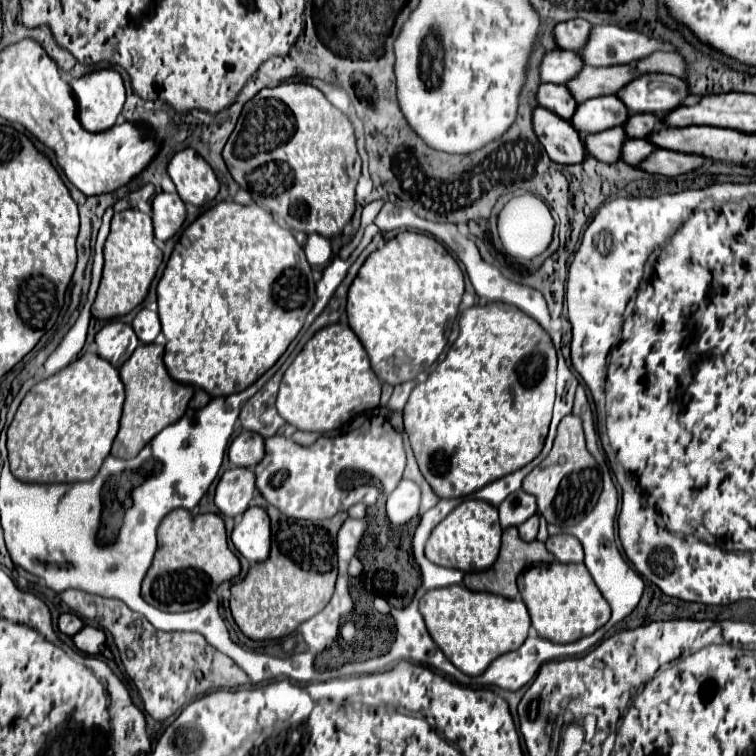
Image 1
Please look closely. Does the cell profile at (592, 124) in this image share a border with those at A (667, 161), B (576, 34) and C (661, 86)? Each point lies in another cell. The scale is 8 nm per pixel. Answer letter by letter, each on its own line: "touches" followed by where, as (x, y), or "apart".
A: apart
B: apart
C: touches (622, 103)

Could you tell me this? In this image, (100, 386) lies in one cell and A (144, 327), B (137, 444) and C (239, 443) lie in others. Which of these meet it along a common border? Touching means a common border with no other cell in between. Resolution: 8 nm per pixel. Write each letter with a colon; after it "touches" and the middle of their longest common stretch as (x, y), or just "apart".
A: apart
B: touches (121, 411)
C: apart

